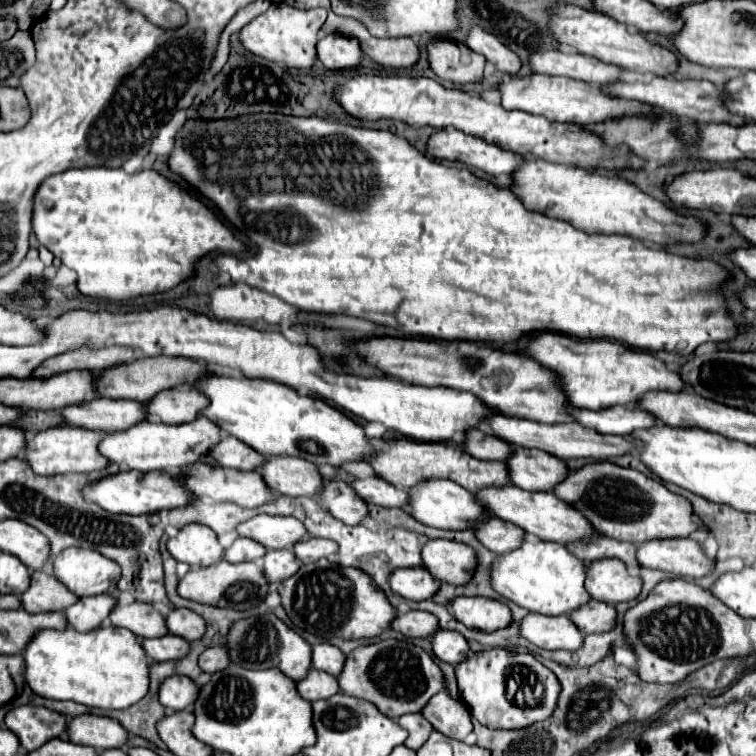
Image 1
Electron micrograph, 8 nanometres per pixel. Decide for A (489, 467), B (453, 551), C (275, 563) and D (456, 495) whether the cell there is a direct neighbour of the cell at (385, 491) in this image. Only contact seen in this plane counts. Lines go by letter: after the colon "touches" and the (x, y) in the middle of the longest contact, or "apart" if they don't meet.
A: touches (392, 484)
B: apart
C: apart
D: touches (406, 500)

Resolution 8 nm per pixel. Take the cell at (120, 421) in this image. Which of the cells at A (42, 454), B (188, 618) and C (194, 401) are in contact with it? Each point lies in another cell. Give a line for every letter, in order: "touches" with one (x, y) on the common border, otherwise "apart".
A: touches (82, 427)
B: apart
C: touches (143, 409)

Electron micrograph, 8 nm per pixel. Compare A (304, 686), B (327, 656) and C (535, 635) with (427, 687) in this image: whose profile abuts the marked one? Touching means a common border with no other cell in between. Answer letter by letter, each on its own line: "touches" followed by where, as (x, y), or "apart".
A: touches (338, 684)
B: touches (342, 667)
C: apart

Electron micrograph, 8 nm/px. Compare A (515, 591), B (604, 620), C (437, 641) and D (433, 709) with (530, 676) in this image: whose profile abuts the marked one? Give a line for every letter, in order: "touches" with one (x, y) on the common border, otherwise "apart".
A: apart
B: apart
C: touches (463, 660)
D: touches (466, 706)

